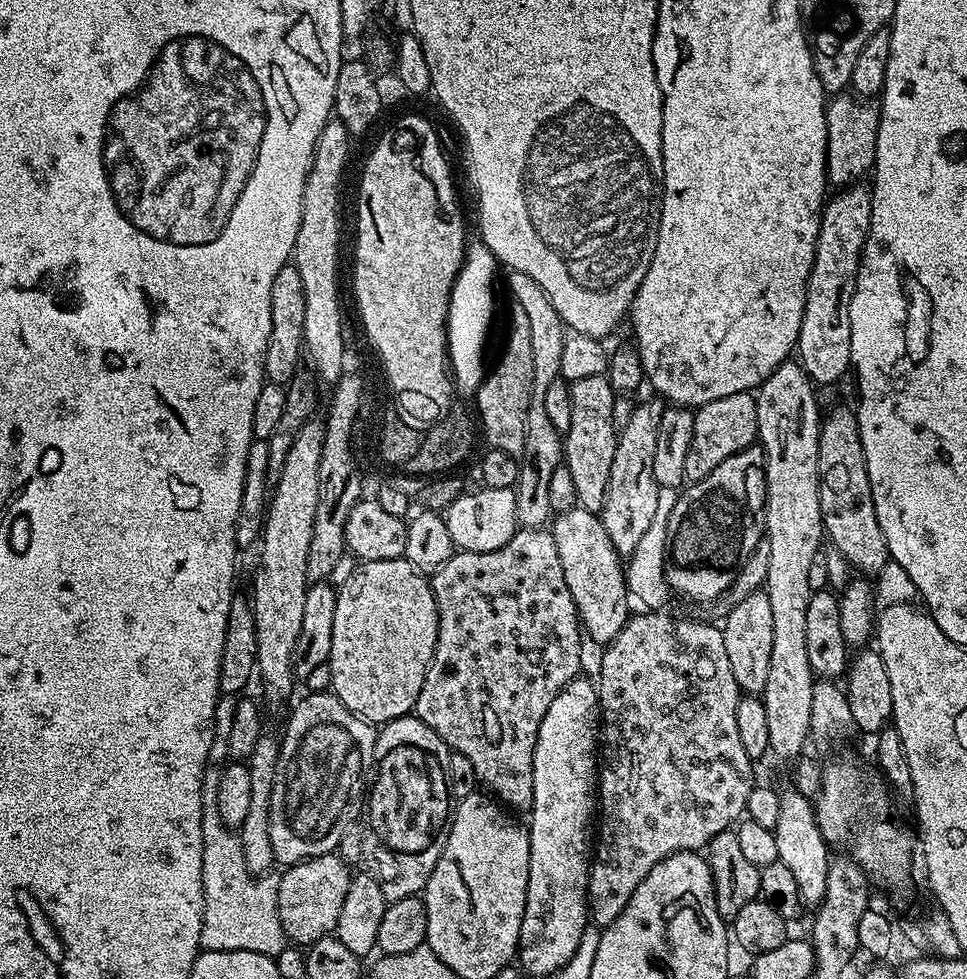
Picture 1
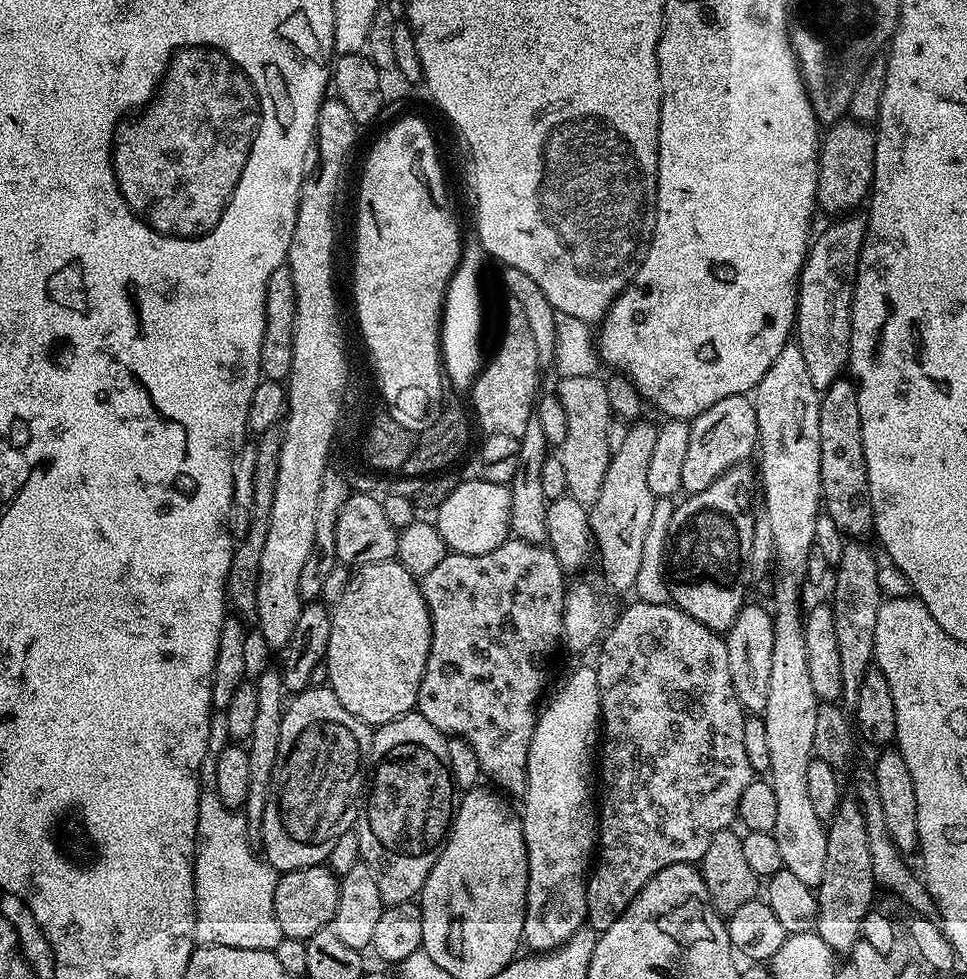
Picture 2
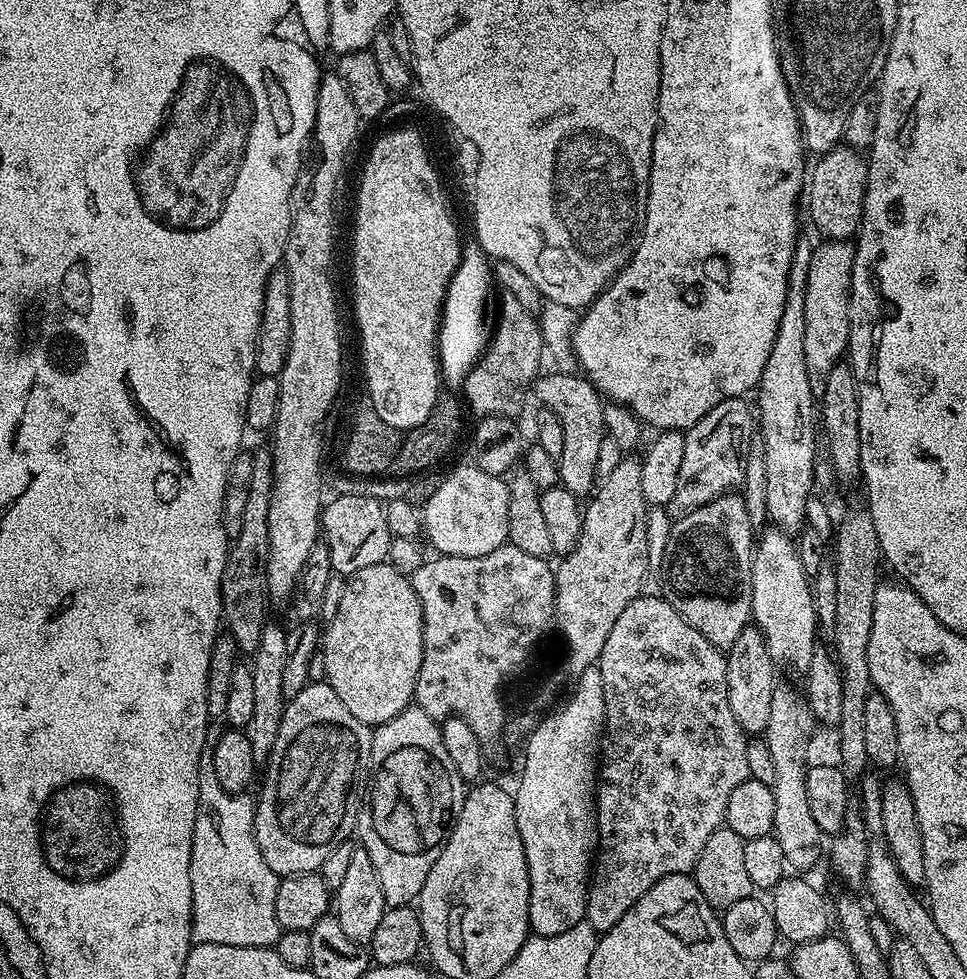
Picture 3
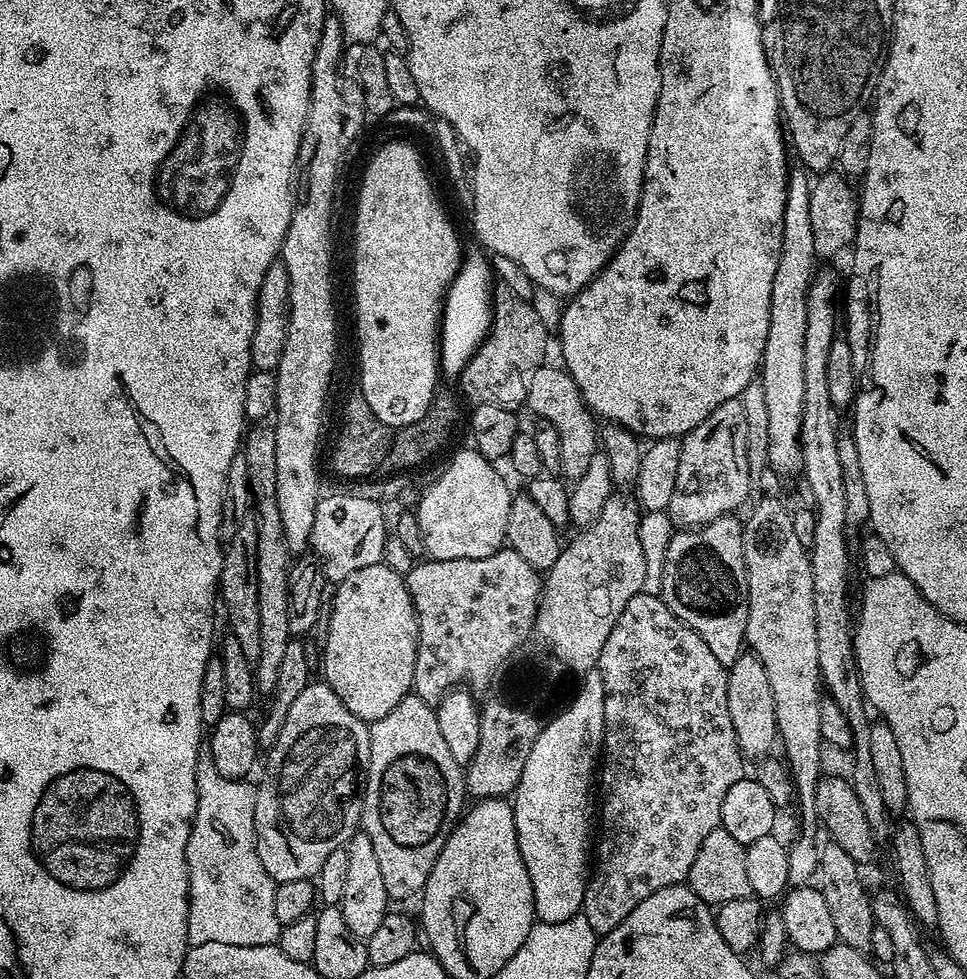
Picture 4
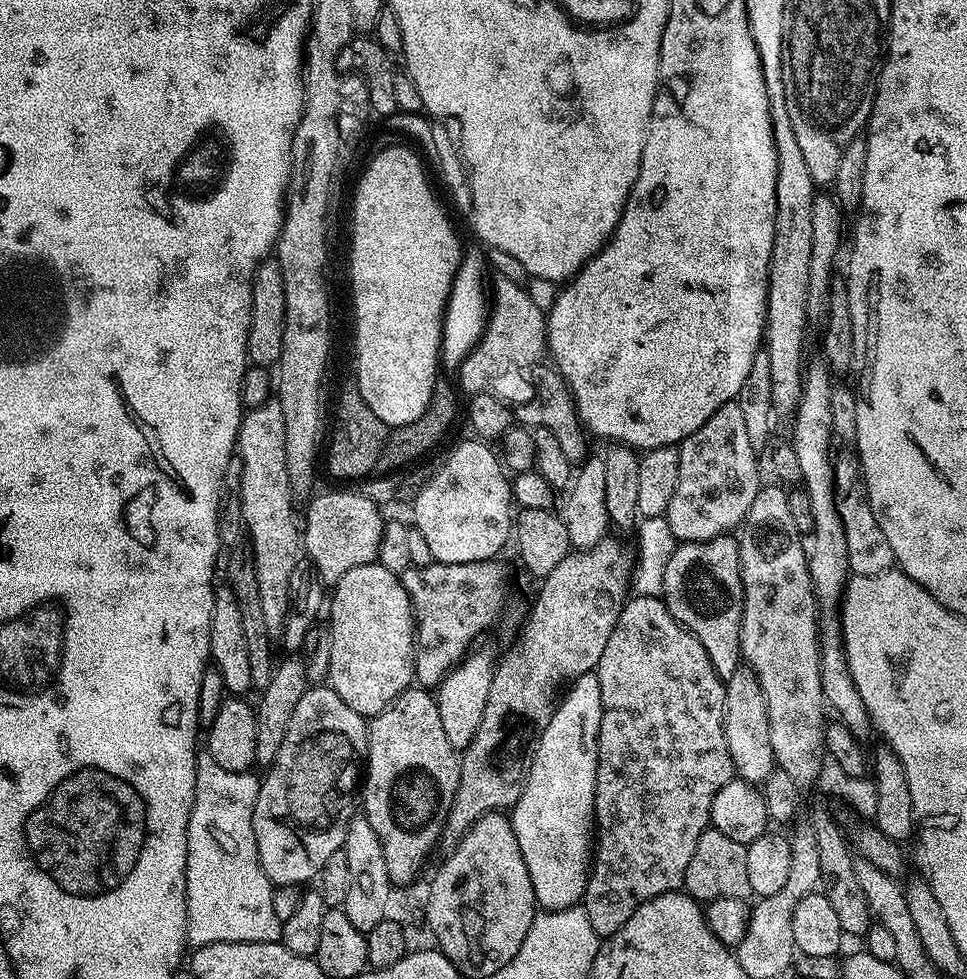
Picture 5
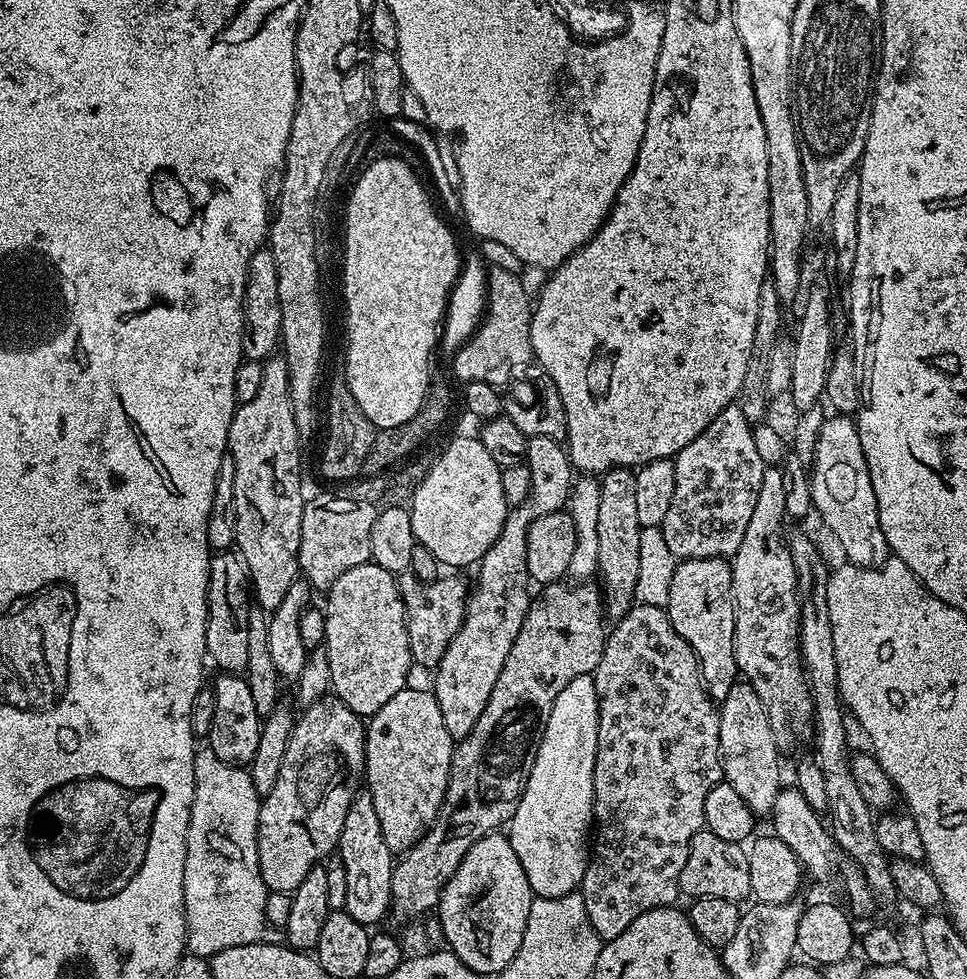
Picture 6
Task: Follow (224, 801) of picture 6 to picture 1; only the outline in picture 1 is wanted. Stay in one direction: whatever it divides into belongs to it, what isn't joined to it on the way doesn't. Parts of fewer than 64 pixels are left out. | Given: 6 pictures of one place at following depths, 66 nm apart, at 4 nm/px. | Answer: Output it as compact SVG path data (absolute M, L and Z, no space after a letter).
M215 807L204 809L202 818L202 894L204 921L200 947L204 950L254 950L254 954L276 957L286 947L278 918L278 880L275 875L259 878L246 870L239 835L220 822Z

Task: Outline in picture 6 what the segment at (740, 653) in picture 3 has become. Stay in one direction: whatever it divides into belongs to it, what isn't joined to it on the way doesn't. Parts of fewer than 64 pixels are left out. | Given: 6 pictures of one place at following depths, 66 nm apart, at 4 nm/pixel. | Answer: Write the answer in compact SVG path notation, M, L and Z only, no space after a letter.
M738 682L726 694L724 700L719 701L720 714L720 760L724 764L724 780L742 797L742 802L750 806L750 810L757 817L767 817L774 806L774 798L778 798L782 787L780 781L780 756L782 749L776 744L772 727L768 721L766 710L762 706L762 698L758 698L755 690L747 682Z

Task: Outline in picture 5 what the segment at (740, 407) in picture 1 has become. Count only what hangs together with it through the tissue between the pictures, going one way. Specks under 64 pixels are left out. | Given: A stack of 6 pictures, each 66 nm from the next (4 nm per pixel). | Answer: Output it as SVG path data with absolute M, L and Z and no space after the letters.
M723 404L678 447L678 486L674 486L674 498L670 498L666 513L674 538L685 544L706 542L739 529L762 487L762 479L756 465L758 450L750 444L738 404Z

